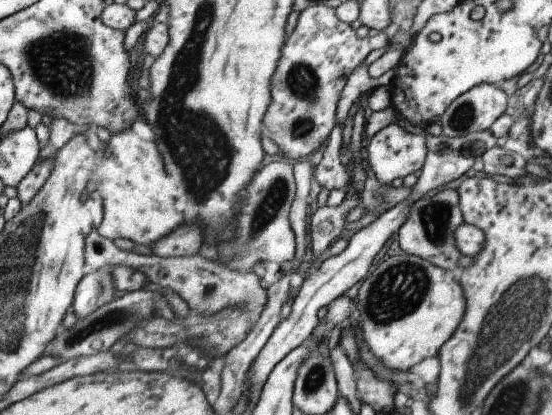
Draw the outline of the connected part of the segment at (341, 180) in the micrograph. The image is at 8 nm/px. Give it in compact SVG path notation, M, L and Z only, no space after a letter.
M339 128L330 131L322 159L314 168L314 180L326 190L342 189L347 186L347 170L340 160L339 151L342 144L342 133Z

